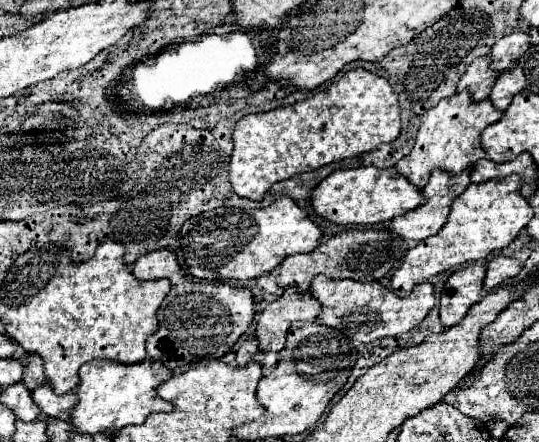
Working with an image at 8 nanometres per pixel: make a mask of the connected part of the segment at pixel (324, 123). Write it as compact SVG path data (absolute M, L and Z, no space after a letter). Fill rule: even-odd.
M365 69L347 71L341 81L329 85L325 91L319 91L315 97L295 103L293 107L279 107L267 113L247 115L243 117L233 131L233 155L231 155L231 171L229 181L239 197L247 197L253 201L261 201L265 191L279 181L285 181L297 173L315 171L333 161L341 161L347 157L355 157L375 149L381 143L391 143L401 133L399 121L399 101L393 93L387 79L377 77Z

